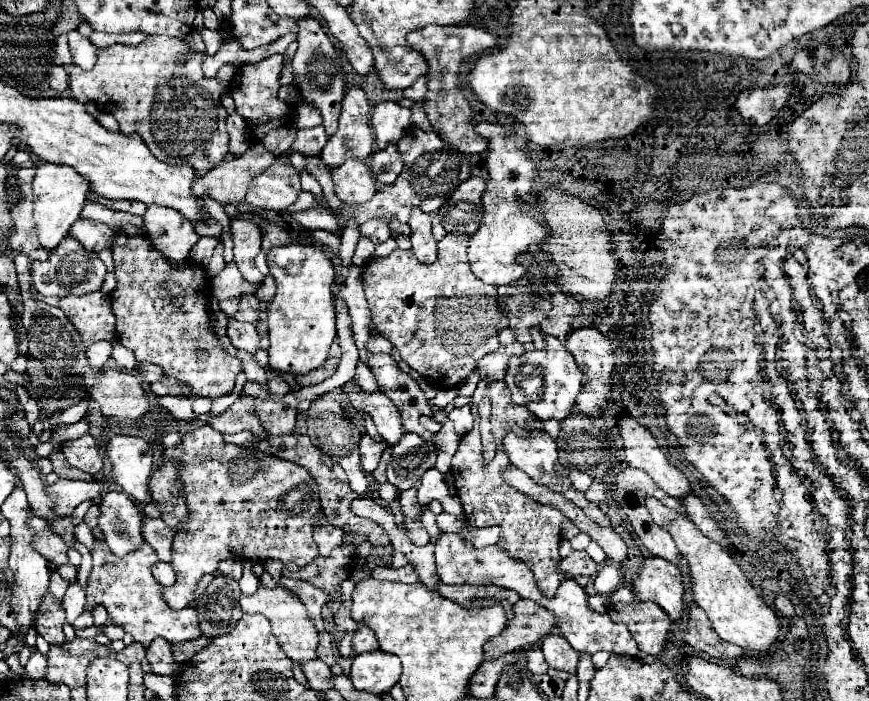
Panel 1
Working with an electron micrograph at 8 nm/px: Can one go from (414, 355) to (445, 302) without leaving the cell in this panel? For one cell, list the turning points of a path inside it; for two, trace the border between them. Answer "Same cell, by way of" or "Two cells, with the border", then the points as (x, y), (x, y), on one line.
Same cell, by way of (436, 341)

